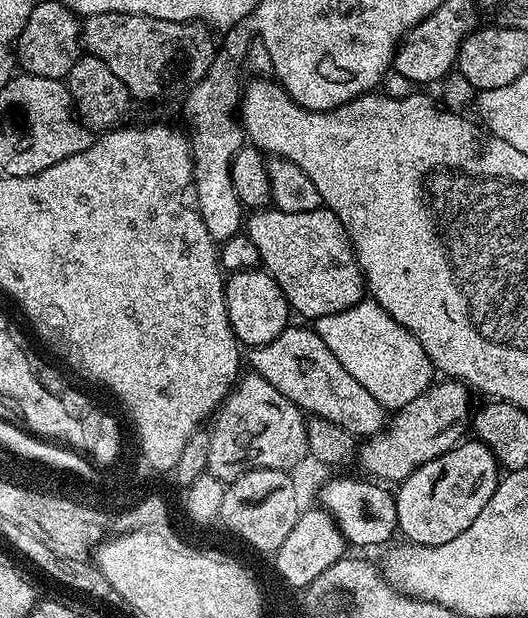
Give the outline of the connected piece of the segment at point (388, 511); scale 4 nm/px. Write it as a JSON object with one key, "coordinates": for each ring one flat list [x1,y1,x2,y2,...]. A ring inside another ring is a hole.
{"coordinates":[[361,479,327,480,321,487,320,506,340,523,346,544,384,548,390,542,388,539,398,534,395,495,380,482]]}

